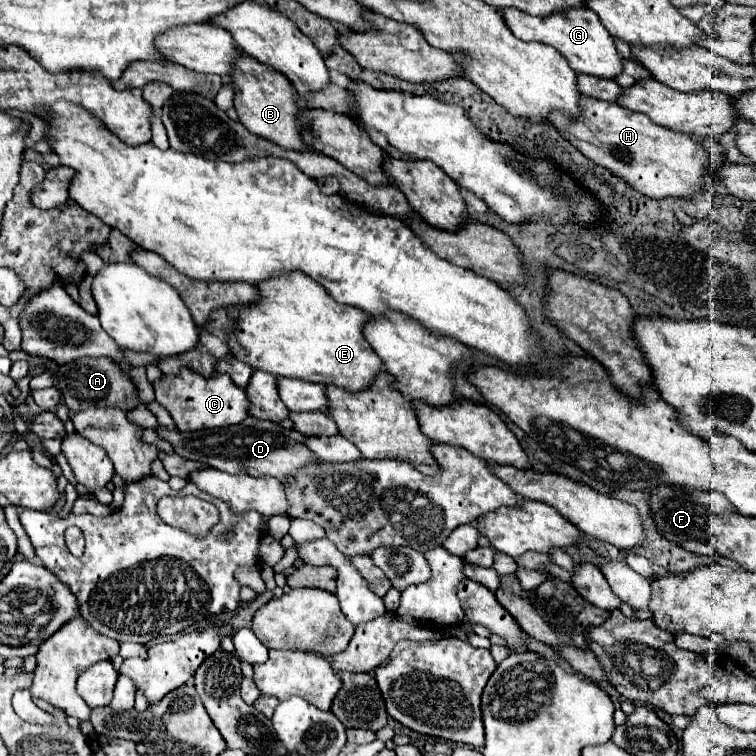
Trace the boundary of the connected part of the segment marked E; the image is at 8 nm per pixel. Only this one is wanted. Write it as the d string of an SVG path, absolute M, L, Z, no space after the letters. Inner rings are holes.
M300 272L280 274L262 282L260 294L260 302L238 310L230 336L230 348L238 360L274 376L300 378L324 386L334 384L350 392L366 390L382 372L384 364L364 338L364 326L370 320L364 310L338 304L324 286Z

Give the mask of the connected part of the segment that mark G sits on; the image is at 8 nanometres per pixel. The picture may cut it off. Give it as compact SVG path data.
M504 8L502 10L504 22L512 30L512 34L524 42L542 42L552 48L556 48L576 70L576 74L588 74L604 80L614 80L622 74L622 56L618 54L618 48L608 34L608 30L602 26L596 12L590 8L578 8L578 10L564 10L564 14L552 14L552 16L530 16L516 8Z

